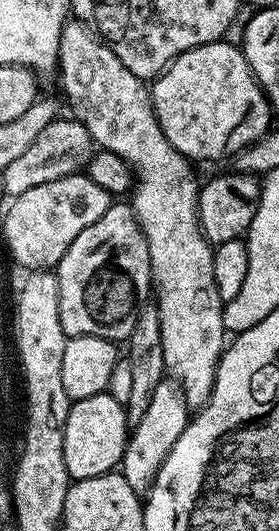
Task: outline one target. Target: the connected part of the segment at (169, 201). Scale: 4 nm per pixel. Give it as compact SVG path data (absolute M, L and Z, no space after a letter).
M78 18L68 19L66 26L61 30L58 76L63 83L63 92L67 95L67 104L71 107L70 115L83 123L85 130L89 130L92 141L102 151L117 154L117 158L121 158L131 167L133 191L130 193L129 203L149 246L153 303L158 308L161 318L161 346L165 346L167 376L183 389L188 409L198 410L211 396L215 371L225 347L225 302L217 294L217 284L214 282L215 249L205 238L199 225L201 184L200 181L195 181L195 172L191 169L194 168L192 161L182 156L169 142L169 138L165 138L151 105L148 85L139 80L137 74L133 74L133 70L128 70L125 62L121 62L117 54L113 54L111 47Z

